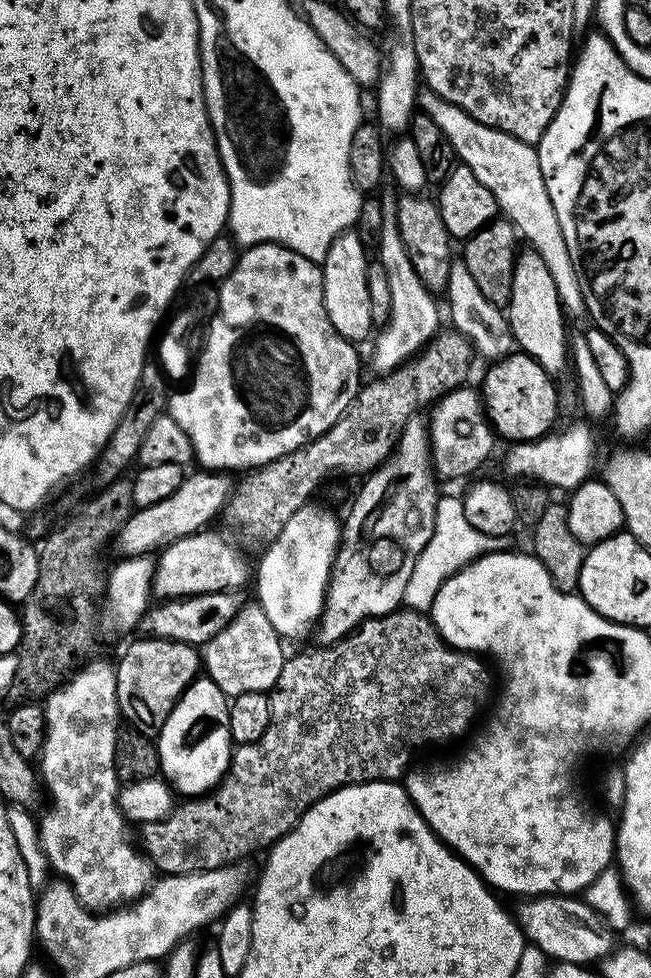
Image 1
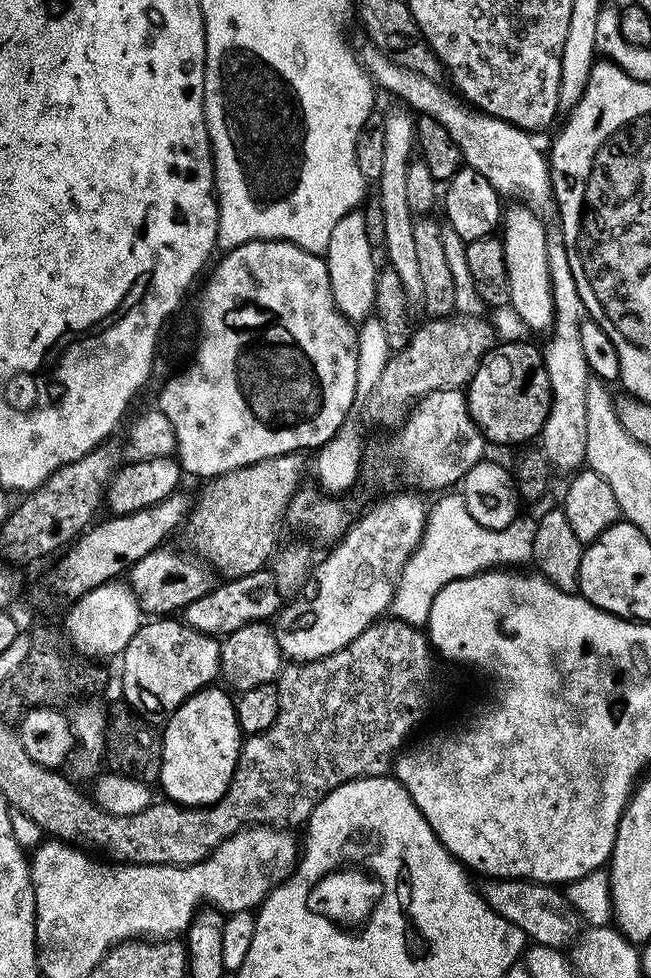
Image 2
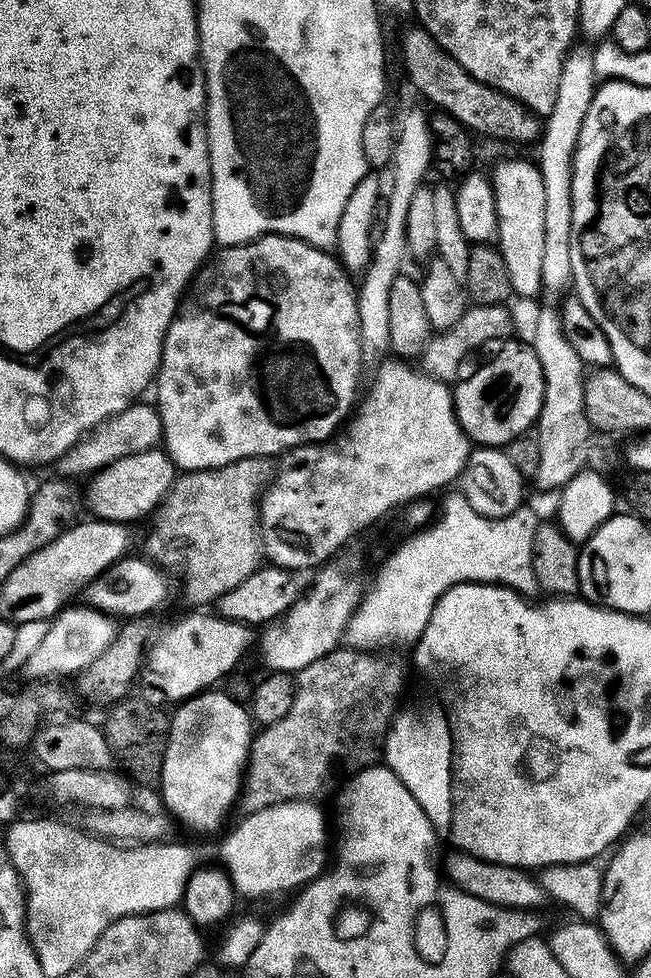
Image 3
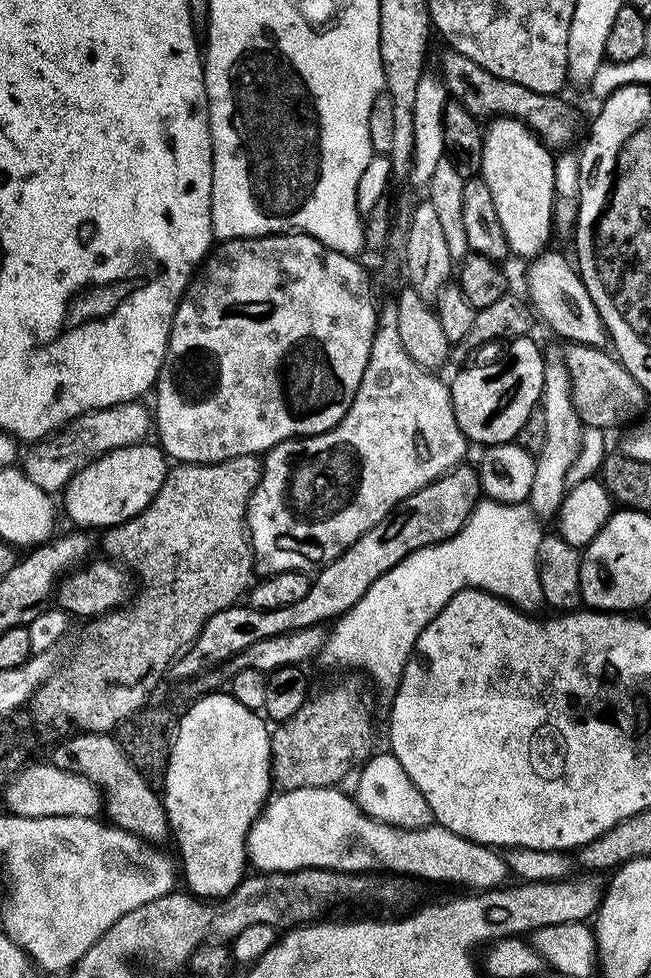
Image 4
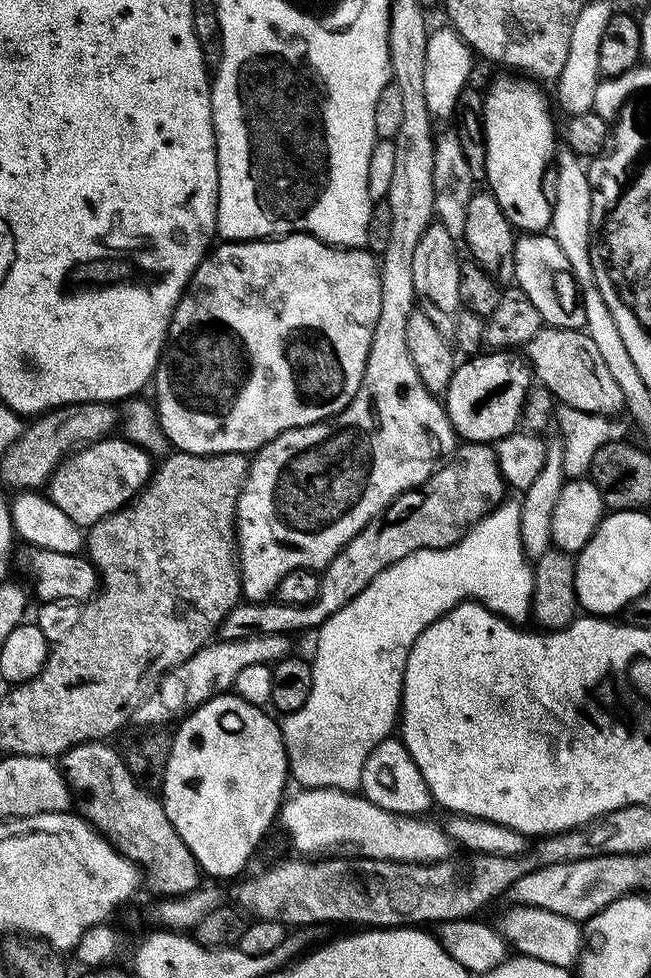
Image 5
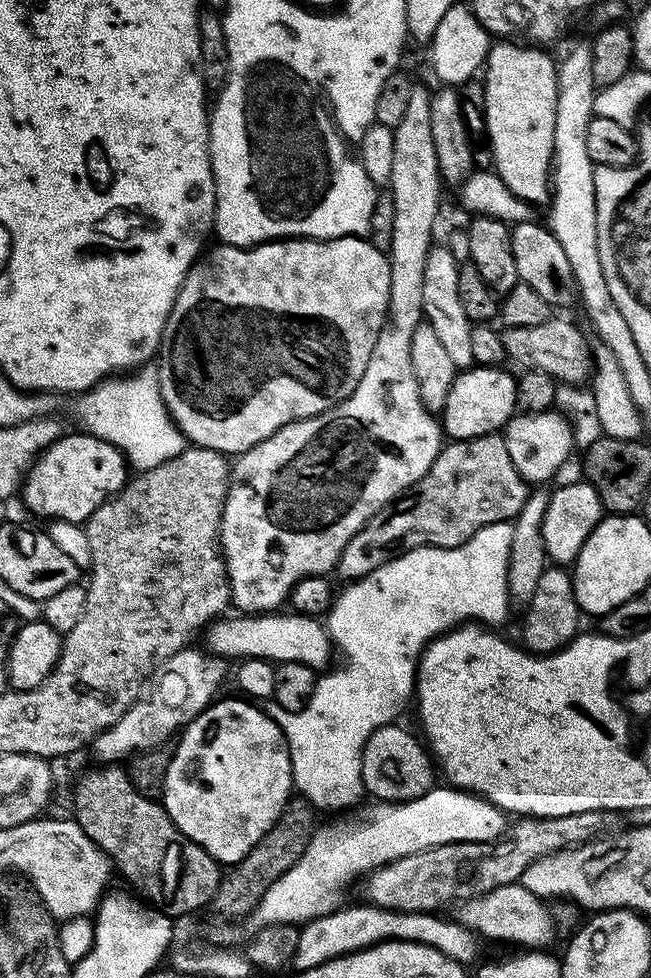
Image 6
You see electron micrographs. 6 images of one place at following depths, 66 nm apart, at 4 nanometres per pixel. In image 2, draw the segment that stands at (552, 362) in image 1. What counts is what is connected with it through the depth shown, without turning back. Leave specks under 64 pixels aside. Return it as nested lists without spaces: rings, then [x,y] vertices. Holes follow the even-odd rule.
[[[523,202],[513,203],[513,208],[505,207],[502,212],[502,239],[504,241],[504,265],[508,275],[508,304],[516,311],[516,316],[528,328],[547,333],[553,325],[555,306],[552,302],[550,266],[547,260],[549,231],[544,230],[545,222]]]

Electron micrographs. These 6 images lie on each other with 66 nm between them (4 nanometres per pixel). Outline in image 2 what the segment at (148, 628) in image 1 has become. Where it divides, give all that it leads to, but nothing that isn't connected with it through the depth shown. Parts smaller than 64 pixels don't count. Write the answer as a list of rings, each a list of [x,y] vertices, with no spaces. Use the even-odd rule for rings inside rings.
[[[266,568],[242,578],[227,580],[215,585],[202,598],[195,599],[182,612],[182,618],[200,633],[226,637],[249,622],[264,622],[273,619],[281,609],[275,575]]]

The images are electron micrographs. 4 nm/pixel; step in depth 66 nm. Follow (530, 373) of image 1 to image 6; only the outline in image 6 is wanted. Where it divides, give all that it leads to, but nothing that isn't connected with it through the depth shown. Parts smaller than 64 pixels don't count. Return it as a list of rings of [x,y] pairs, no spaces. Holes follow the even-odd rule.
[[[473,366],[467,370],[457,371],[453,384],[446,397],[442,413],[442,428],[452,440],[469,440],[485,436],[491,432],[499,433],[517,411],[516,390],[517,377],[511,376],[504,366]]]

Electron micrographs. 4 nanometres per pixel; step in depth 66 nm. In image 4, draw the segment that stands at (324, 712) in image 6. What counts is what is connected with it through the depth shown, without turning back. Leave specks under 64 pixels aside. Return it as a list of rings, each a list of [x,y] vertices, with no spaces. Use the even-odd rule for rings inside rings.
[[[480,502],[472,509],[468,520],[448,540],[441,544],[430,544],[428,547],[410,554],[398,562],[382,578],[378,578],[362,594],[362,598],[349,612],[345,612],[331,625],[324,637],[322,657],[328,668],[361,668],[372,675],[372,680],[380,688],[394,690],[400,684],[400,675],[404,672],[418,634],[454,598],[454,594],[468,588],[479,588],[492,596],[508,601],[521,612],[536,614],[539,608],[545,607],[542,594],[542,582],[538,574],[538,546],[542,535],[541,525],[531,506],[522,504],[497,504]]]

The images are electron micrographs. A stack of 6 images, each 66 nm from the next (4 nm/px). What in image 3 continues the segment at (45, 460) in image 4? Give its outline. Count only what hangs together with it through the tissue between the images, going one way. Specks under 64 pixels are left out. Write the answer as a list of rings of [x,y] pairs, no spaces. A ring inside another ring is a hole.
[[[152,402],[140,403],[129,404],[116,416],[103,420],[77,444],[70,446],[70,450],[66,450],[66,454],[62,454],[60,459],[55,461],[54,468],[60,471],[57,473],[64,478],[79,478],[78,476],[88,478],[110,462],[118,462],[118,458],[126,458],[130,454],[142,454],[142,450],[157,447],[164,435],[160,409]]]

